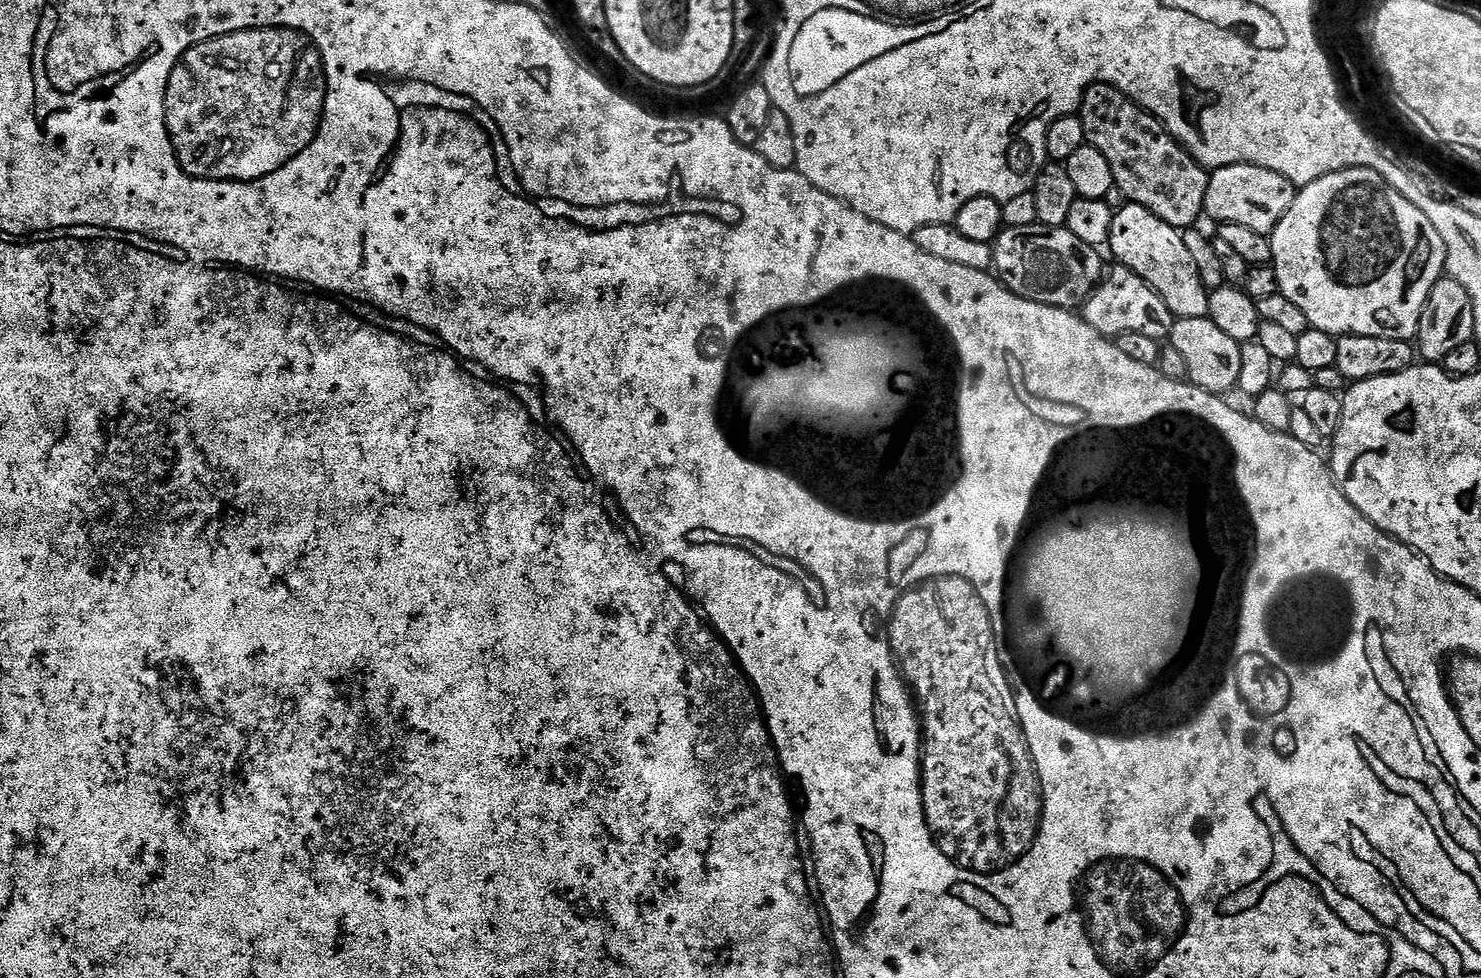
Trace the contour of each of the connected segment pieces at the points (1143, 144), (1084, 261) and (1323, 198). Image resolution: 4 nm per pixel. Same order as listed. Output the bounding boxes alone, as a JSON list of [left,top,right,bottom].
[[1078,84,1210,230],[992,226,1106,310],[1270,168,1446,341]]

